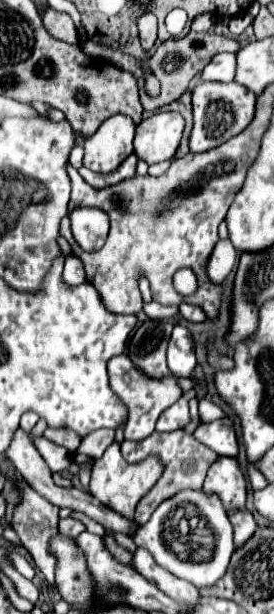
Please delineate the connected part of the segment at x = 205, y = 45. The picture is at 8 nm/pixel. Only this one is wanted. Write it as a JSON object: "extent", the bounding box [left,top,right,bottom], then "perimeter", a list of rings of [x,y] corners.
{"extent":[109,33,241,111],"perimeter":[[[189,33],[185,35],[183,39],[169,39],[165,43],[161,43],[157,47],[157,53],[151,57],[151,71],[157,75],[157,79],[161,81],[161,97],[157,99],[151,99],[147,93],[145,93],[145,87],[143,87],[143,73],[141,73],[141,67],[137,65],[137,59],[127,55],[127,53],[121,53],[121,51],[115,51],[115,49],[109,49],[109,63],[137,75],[137,83],[139,83],[139,99],[141,99],[141,105],[145,111],[155,111],[163,105],[169,105],[173,103],[175,99],[179,99],[187,87],[189,87],[189,81],[199,75],[203,71],[203,67],[211,61],[213,55],[217,53],[223,53],[223,51],[231,51],[231,53],[237,53],[241,47],[237,41],[229,41],[229,37],[221,37],[221,35],[211,35],[211,33]]]}

